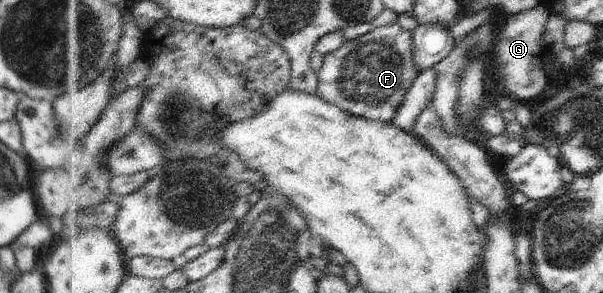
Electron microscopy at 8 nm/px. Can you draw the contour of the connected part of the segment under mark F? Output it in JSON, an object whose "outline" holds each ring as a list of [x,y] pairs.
{"outline":[[[399,22],[379,27],[325,56],[318,74],[318,95],[331,104],[343,107],[353,116],[391,121],[420,77],[415,58],[414,32],[405,30]]]}

